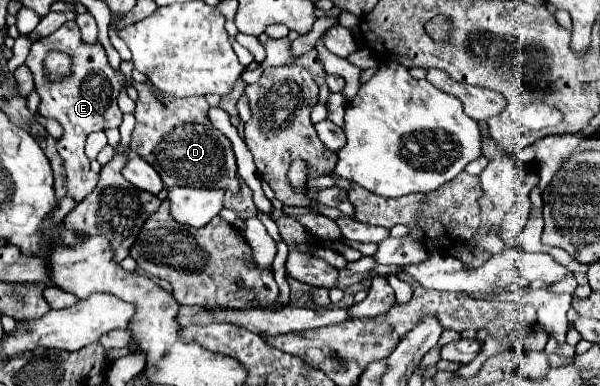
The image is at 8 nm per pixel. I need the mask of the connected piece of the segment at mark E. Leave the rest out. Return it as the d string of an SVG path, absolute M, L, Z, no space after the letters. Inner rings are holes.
M65 22L51 36L37 40L31 46L31 52L25 60L25 64L33 72L35 90L41 96L41 104L39 104L37 112L45 118L55 118L65 130L63 138L57 142L57 150L65 162L67 190L77 202L81 202L87 194L91 194L95 190L95 186L99 182L99 174L91 172L91 166L89 166L91 162L85 154L85 138L87 138L87 134L97 132L97 130L119 128L121 110L117 108L117 96L119 96L121 86L125 84L125 76L109 66L105 48L101 46L99 40L93 44L81 40L81 32L75 22ZM53 50L65 52L71 58L71 74L61 80L51 80L51 84L47 84L47 80L43 80L43 60L47 58L47 52L53 52Z

